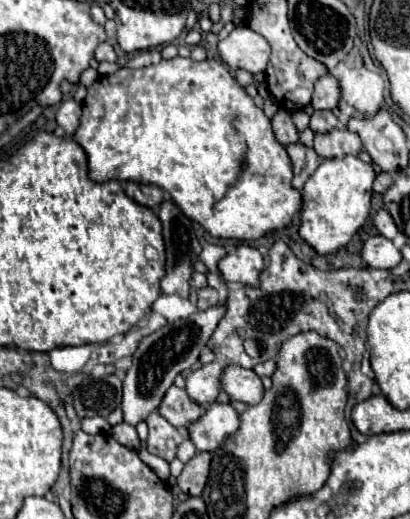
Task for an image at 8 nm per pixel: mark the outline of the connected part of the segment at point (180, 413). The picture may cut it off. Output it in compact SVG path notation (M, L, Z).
M170 386L158 412L172 426L186 430L188 424L192 424L192 420L200 420L200 416L204 416L204 406L196 404L196 400L188 400L188 394L184 392L184 388Z

